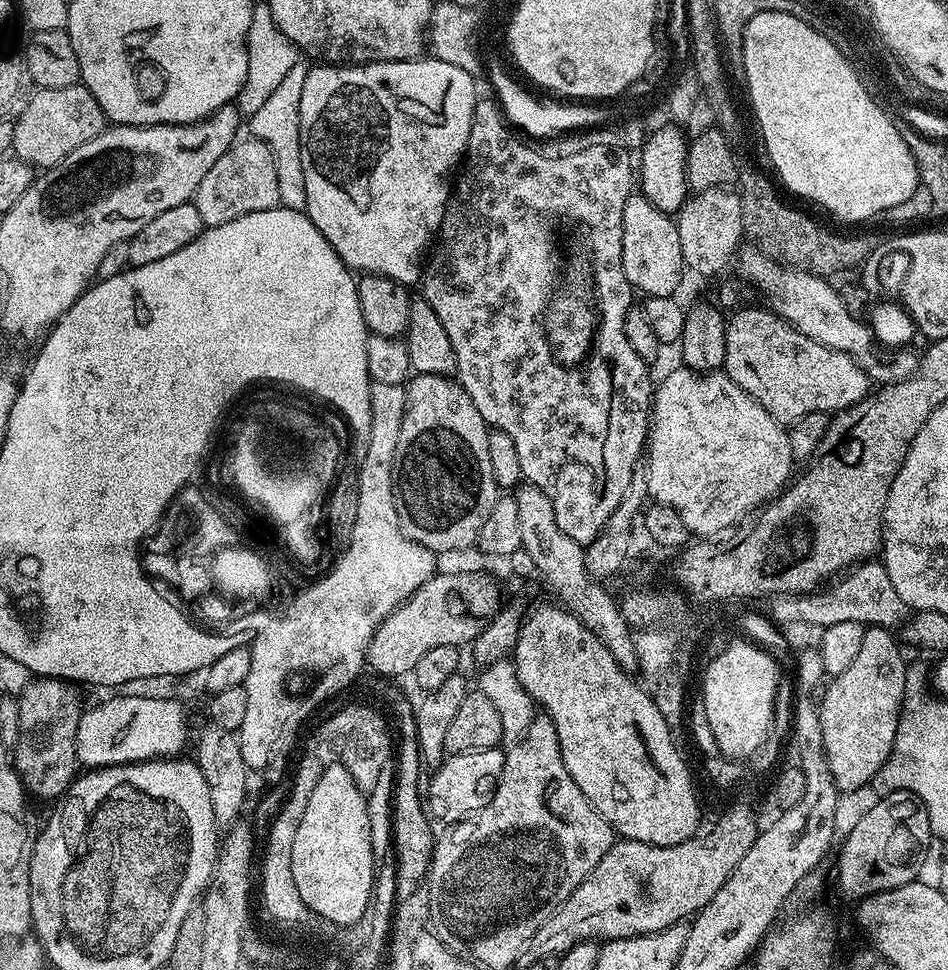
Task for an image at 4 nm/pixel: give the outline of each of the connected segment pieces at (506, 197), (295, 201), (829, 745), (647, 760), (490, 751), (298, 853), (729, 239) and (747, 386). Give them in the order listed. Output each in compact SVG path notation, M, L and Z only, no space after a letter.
M477 99L474 106L474 118L470 126L468 151L462 161L462 171L455 181L454 191L451 193L448 202L448 209L442 218L439 233L434 240L434 247L427 257L426 267L422 272L422 289L424 288L422 299L430 302L430 306L434 306L434 314L438 314L438 318L442 321L442 327L446 330L446 335L450 337L450 346L454 346L454 358L456 359L455 379L464 387L466 394L470 394L470 402L474 402L474 406L478 406L478 414L482 414L484 423L488 425L489 429L500 428L506 434L510 434L510 439L514 441L514 446L518 446L518 463L522 466L523 479L527 483L538 486L538 490L542 490L542 494L546 494L546 498L550 498L550 502L554 506L554 518L558 518L558 526L562 526L562 530L566 530L566 534L570 534L570 538L574 538L574 542L578 542L582 546L587 546L598 538L600 532L606 526L607 520L614 514L614 510L617 510L619 502L622 501L623 495L626 494L627 487L631 484L631 478L638 469L638 465L642 460L642 453L646 448L650 423L650 405L654 395L654 380L648 377L648 372L650 372L649 365L645 364L642 358L638 358L638 354L634 354L634 346L630 346L630 342L626 340L626 334L624 333L626 314L628 309L633 307L634 304L634 300L632 300L632 296L634 297L633 286L626 278L626 270L622 270L622 210L626 210L626 202L634 195L634 160L633 157L631 160L628 156L631 156L629 149L617 146L615 142L608 144L598 134L584 136L580 131L573 131L571 134L563 134L555 139L525 138L505 119L505 115L495 99Z
M304 58L297 59L296 64L286 74L286 78L282 78L282 82L274 89L274 94L270 94L270 98L263 103L261 109L250 117L250 124L256 127L255 139L266 141L270 146L270 154L274 154L280 207L299 212L303 212L306 206L306 174L302 170L302 154L300 153L299 114L302 86L306 86L309 71L309 61Z
M865 627L858 658L854 658L842 674L827 681L828 689L818 700L830 772L839 791L844 794L856 792L867 784L869 787L875 781L878 770L886 758L890 758L890 750L898 734L909 661L904 660L905 649L901 641L892 636L895 635L889 629Z
M546 604L536 609L532 608L527 613L527 619L521 626L520 636L516 639L514 649L514 663L518 672L518 682L530 694L530 698L537 705L542 707L543 715L548 716L554 722L554 730L558 730L558 746L562 750L562 762L566 762L566 770L570 770L570 778L578 782L578 790L586 794L590 806L606 818L606 822L613 830L617 837L625 840L637 840L638 842L650 843L658 847L674 846L683 840L690 840L697 835L700 824L700 804L696 801L696 788L692 785L692 776L688 773L688 768L684 765L684 760L680 757L680 752L676 749L676 744L672 741L674 732L668 728L663 714L655 705L649 689L644 689L642 685L635 684L633 678L622 666L615 661L614 655L606 648L597 636L590 633L586 626L582 626L568 613L563 607L554 604Z
M487 748L473 752L454 752L440 761L432 781L426 784L426 808L437 821L455 822L482 810L494 794L504 769L505 753L500 748Z
M332 762L329 768L327 765L321 771L314 790L310 790L310 802L306 802L306 810L302 813L302 822L298 822L298 834L294 834L294 858L290 862L290 867L294 869L294 886L298 886L298 894L302 894L302 902L319 919L321 916L322 919L329 920L332 926L345 926L357 922L358 918L362 918L363 911L366 910L367 900L371 896L373 881L373 854L368 802L365 793L361 792L360 787L354 782L350 770L339 762Z
M728 186L689 195L674 219L684 267L689 273L697 272L700 276L716 276L727 264L729 267L741 247L740 239L746 236L740 193Z
M767 307L744 308L733 316L729 315L727 322L723 371L781 424L791 426L798 418L811 412L835 414L869 395L869 378L854 357L842 350L822 346L822 342L814 342L814 338L806 338L806 334L799 332L792 324L787 324Z

